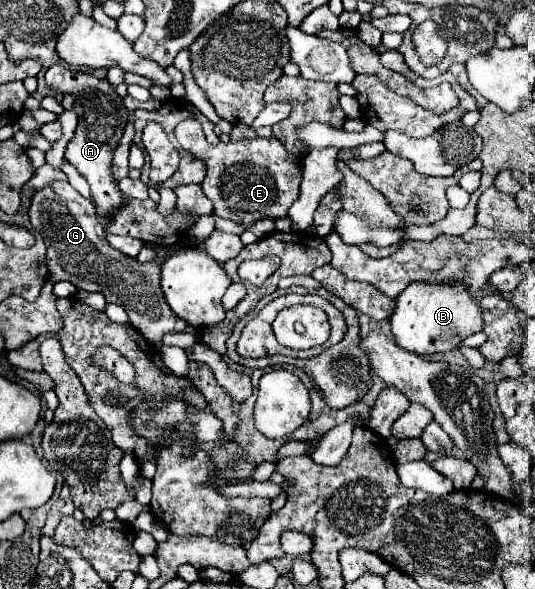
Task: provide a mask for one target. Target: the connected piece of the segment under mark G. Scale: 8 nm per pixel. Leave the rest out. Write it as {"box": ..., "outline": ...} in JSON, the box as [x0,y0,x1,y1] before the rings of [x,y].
{"box":[29,181,189,347],"outline":[[[51,181],[39,189],[33,195],[29,219],[33,229],[37,229],[45,239],[45,263],[51,273],[51,283],[71,281],[77,289],[95,289],[103,293],[107,303],[117,303],[127,309],[131,325],[155,347],[161,347],[161,337],[165,333],[183,333],[189,327],[165,305],[165,299],[161,297],[159,265],[141,265],[137,259],[129,259],[121,251],[107,247],[105,227],[97,221],[95,205],[79,195],[67,181]]]}

